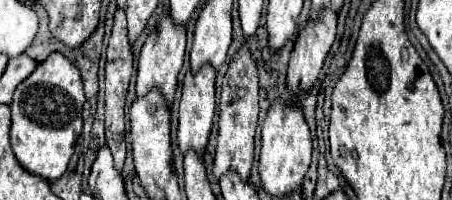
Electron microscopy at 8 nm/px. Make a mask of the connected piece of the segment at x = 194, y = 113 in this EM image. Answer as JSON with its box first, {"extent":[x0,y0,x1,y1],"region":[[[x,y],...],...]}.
{"extent":[177,63,215,155],"region":[[[209,63],[201,71],[187,71],[179,113],[183,113],[177,131],[181,151],[195,149],[203,155],[215,113],[215,71]]]}

